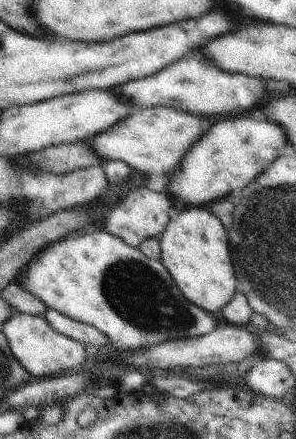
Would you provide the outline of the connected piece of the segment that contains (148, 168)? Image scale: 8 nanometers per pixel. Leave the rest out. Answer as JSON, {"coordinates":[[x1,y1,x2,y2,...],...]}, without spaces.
{"coordinates":[[146,108,132,111,127,118,119,120,105,132,99,132,93,138,85,140,85,144,89,144,91,150,95,150,95,154,99,154,103,162,123,161,132,169,135,168,147,175,163,174,167,176,179,170,183,156,203,136,207,127,206,119,177,112,173,108]]}

